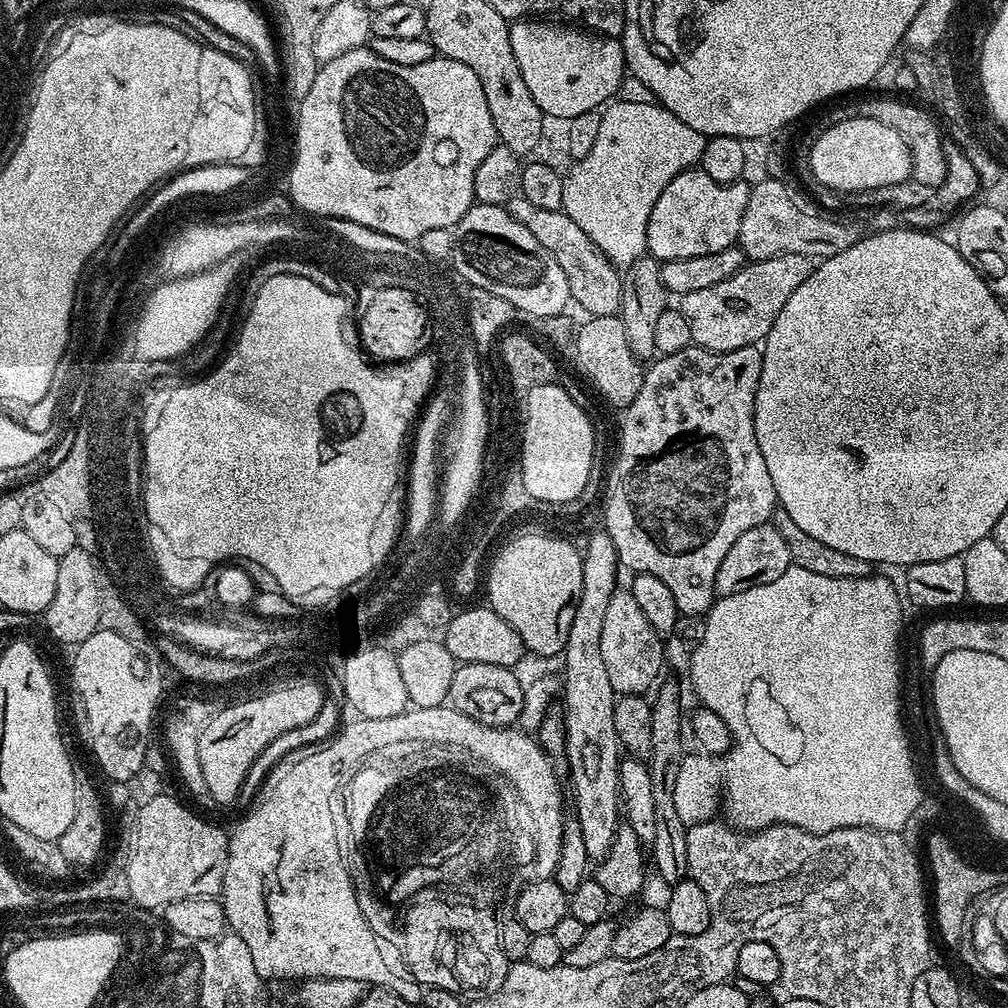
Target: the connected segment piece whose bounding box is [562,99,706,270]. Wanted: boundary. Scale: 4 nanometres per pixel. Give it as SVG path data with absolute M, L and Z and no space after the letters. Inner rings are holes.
M617 99L609 103L600 112L598 138L586 158L575 161L571 166L572 173L565 175L562 190L562 210L578 227L598 246L598 250L617 269L623 270L633 264L639 256L645 255L646 226L650 222L650 210L654 210L654 202L666 190L666 186L678 174L688 168L695 168L702 158L706 138L694 126L686 126L682 118L678 118L670 110L666 110L655 102L652 104L629 103Z

